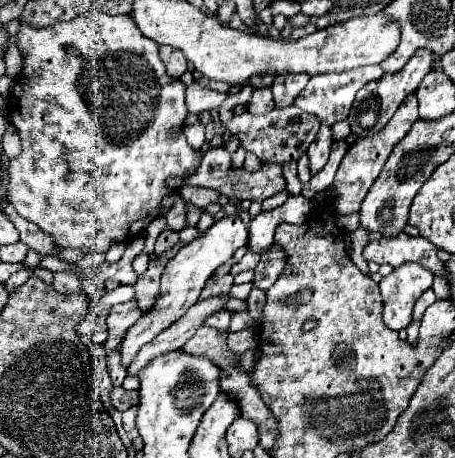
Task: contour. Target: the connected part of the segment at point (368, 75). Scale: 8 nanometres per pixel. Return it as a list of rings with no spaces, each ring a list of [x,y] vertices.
[[[370,65],[370,67],[362,67],[362,69],[352,69],[346,73],[330,73],[330,75],[314,75],[306,89],[298,95],[298,107],[304,107],[306,113],[314,113],[322,123],[332,125],[336,121],[342,121],[348,117],[350,107],[356,99],[356,93],[362,85],[366,85],[368,81],[374,81],[378,77],[382,77],[382,69],[378,65]]]

